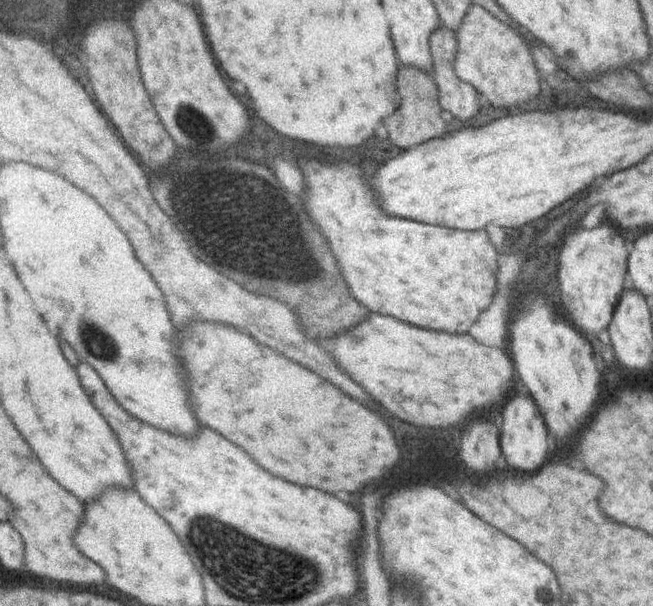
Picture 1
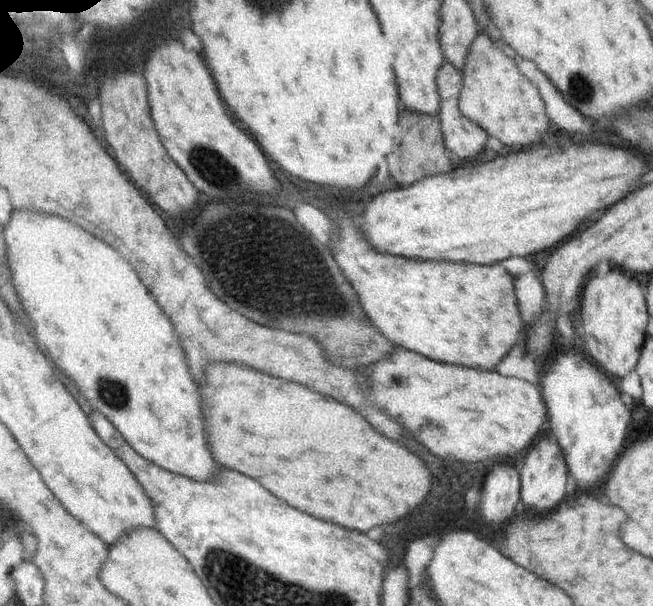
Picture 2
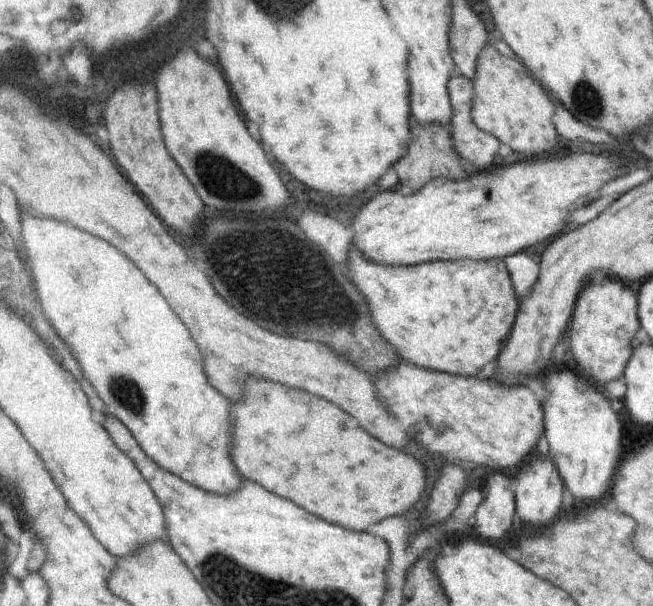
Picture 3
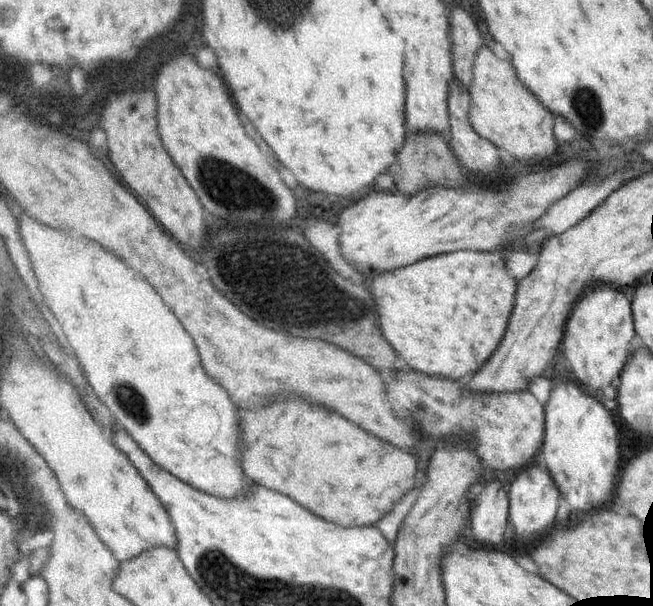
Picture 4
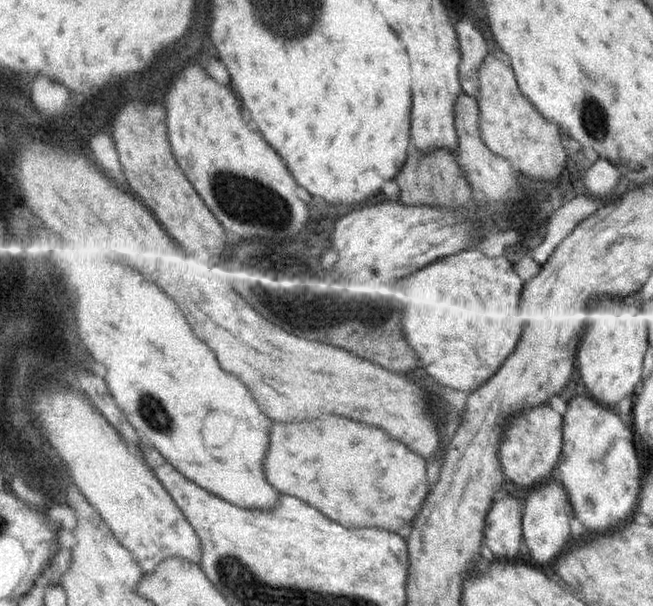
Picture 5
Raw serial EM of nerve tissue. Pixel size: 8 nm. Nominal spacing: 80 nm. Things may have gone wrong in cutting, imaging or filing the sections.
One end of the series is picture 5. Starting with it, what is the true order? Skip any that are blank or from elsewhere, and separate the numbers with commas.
5, 4, 3, 2, 1

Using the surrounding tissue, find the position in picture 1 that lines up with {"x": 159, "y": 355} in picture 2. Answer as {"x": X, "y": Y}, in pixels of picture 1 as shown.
{"x": 157, "y": 315}

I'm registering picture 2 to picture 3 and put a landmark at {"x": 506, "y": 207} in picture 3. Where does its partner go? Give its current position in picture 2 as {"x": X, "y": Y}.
{"x": 502, "y": 209}

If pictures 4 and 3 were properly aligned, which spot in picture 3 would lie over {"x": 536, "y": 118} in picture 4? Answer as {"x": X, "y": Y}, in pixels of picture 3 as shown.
{"x": 544, "y": 122}

